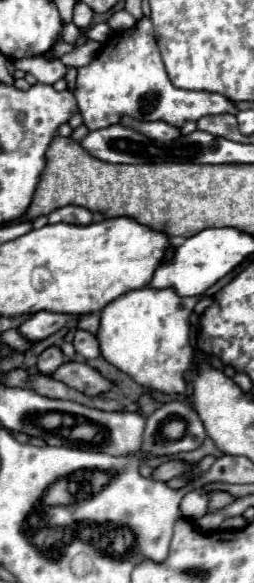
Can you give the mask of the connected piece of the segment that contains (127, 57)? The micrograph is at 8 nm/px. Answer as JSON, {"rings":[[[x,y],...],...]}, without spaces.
{"rings":[[[142,17],[136,21],[134,27],[112,35],[106,41],[102,53],[90,65],[78,67],[74,95],[84,125],[90,131],[120,123],[120,117],[124,115],[140,121],[164,121],[168,125],[182,127],[184,121],[198,121],[204,115],[238,113],[234,101],[230,101],[226,95],[210,91],[186,91],[172,85],[160,59],[152,21],[148,17]]]}

